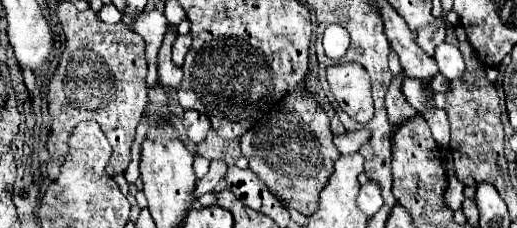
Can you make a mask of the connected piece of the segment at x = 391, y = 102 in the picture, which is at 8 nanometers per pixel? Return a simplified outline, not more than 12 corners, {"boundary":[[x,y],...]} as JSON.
{"boundary":[[405,73],[393,77],[385,95],[391,127],[417,115],[403,95]]}

